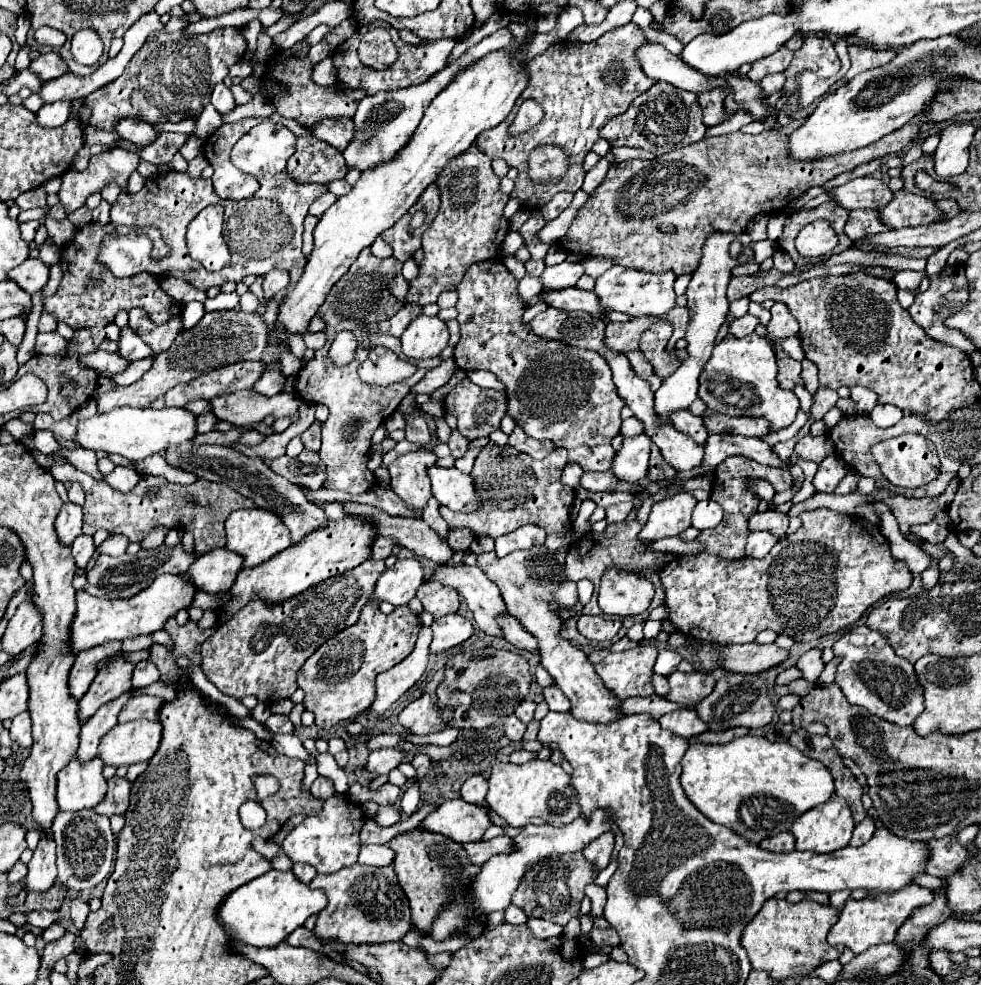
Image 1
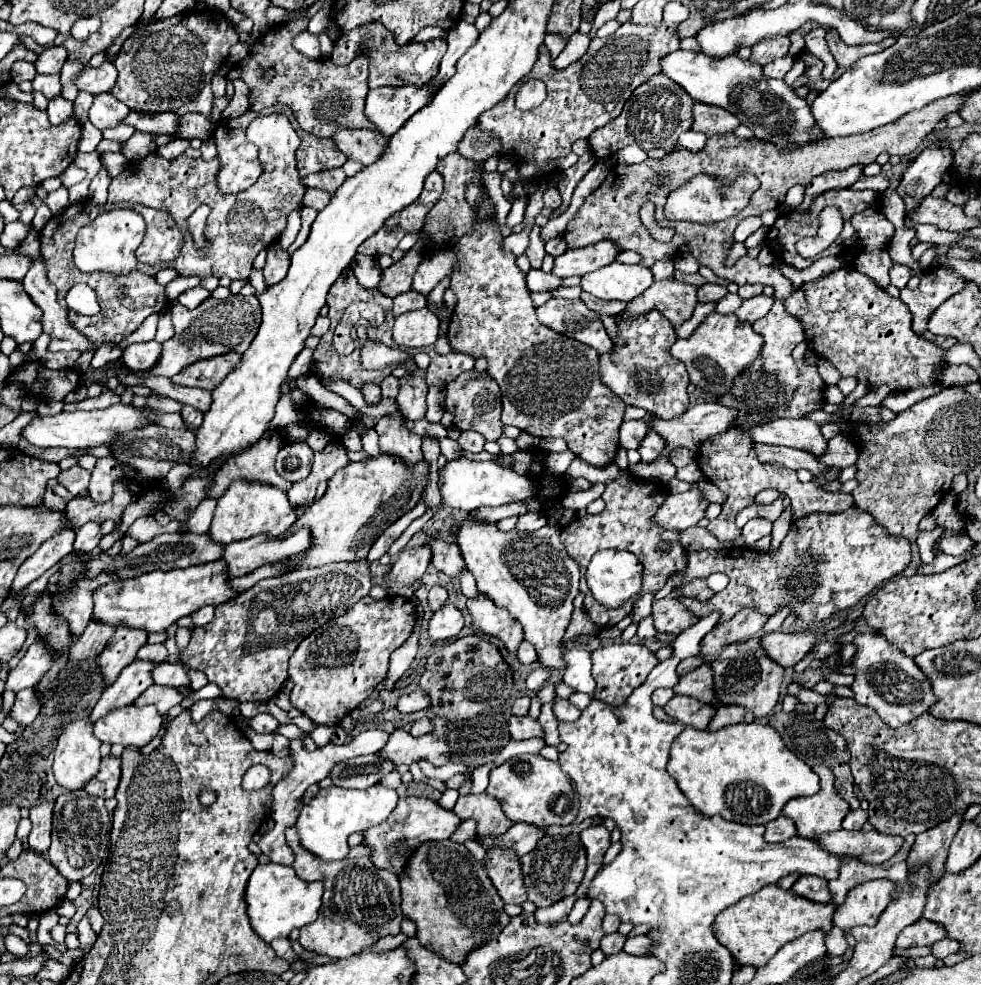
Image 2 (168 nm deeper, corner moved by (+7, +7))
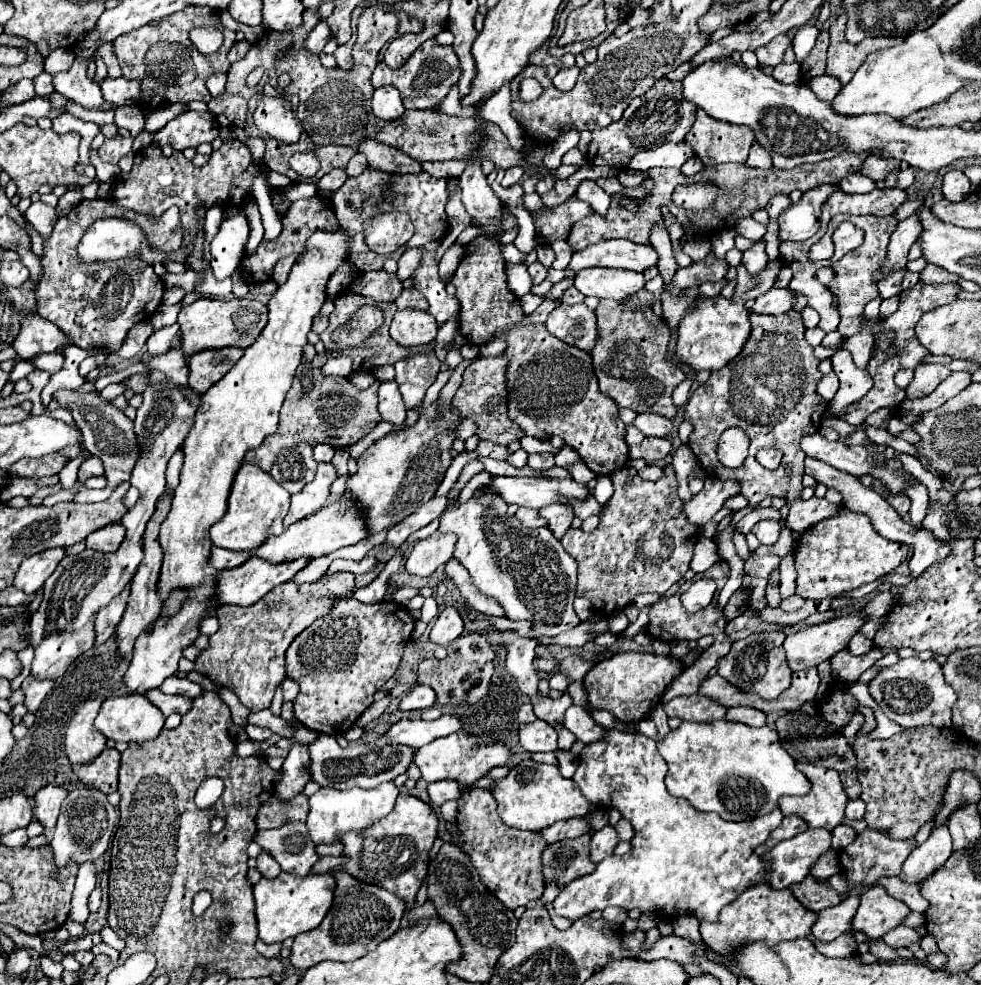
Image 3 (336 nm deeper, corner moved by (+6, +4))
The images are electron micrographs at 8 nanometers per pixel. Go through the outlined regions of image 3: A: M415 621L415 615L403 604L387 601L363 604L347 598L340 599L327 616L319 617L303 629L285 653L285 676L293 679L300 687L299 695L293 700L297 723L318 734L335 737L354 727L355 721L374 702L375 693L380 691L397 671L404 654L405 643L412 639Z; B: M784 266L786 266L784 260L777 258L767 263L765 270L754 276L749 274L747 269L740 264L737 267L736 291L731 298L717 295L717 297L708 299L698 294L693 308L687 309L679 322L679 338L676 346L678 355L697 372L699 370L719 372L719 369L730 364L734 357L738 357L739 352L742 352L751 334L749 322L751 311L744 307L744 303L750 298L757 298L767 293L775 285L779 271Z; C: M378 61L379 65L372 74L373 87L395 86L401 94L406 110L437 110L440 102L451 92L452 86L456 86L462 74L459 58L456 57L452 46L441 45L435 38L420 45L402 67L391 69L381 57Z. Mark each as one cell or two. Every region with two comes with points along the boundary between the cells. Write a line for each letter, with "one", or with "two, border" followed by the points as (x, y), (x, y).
A: one
B: one
C: one

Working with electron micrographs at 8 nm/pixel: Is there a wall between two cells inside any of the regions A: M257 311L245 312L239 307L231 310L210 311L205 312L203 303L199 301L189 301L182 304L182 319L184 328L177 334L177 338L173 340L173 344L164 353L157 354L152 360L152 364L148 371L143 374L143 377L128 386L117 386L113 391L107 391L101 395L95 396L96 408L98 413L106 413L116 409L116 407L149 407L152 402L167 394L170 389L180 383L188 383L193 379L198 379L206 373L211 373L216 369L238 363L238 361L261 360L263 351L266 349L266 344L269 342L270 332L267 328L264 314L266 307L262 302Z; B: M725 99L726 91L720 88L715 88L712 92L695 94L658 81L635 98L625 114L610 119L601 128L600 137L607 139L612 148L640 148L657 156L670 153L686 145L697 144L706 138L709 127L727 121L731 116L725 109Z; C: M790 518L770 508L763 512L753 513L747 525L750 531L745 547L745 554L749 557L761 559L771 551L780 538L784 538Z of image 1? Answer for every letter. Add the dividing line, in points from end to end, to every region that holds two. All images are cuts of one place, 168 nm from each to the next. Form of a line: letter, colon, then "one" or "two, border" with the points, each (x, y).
A: two, border (206, 312), (193, 326), (184, 328)
B: two, border (697, 94), (696, 99), (701, 109), (701, 119), (707, 128)
C: two, border (750, 532), (768, 530), (779, 538)

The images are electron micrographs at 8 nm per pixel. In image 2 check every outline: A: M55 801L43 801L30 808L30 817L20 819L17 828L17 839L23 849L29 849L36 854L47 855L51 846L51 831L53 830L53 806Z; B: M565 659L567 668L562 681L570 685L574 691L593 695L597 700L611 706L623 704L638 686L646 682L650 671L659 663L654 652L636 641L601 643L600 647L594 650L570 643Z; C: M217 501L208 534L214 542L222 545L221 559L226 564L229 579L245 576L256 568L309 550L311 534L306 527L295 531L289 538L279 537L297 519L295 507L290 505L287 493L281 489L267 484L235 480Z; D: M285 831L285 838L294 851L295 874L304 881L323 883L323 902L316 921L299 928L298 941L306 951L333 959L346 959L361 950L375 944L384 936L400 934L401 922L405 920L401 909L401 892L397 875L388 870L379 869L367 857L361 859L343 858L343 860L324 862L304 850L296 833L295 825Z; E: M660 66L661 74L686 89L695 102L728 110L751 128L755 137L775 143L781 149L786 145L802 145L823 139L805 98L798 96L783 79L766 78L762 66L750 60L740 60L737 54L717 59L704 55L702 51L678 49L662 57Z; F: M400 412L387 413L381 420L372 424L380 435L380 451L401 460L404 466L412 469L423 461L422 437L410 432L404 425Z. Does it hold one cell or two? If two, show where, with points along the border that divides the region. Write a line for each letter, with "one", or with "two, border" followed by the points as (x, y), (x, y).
A: two, border (29, 818), (30, 831), (26, 837), (29, 848)
B: two, border (592, 650), (590, 652), (590, 673), (595, 682), (594, 695)
C: two, border (278, 537), (259, 533), (246, 539), (231, 541), (228, 544), (222, 545)
D: one
E: one
F: one

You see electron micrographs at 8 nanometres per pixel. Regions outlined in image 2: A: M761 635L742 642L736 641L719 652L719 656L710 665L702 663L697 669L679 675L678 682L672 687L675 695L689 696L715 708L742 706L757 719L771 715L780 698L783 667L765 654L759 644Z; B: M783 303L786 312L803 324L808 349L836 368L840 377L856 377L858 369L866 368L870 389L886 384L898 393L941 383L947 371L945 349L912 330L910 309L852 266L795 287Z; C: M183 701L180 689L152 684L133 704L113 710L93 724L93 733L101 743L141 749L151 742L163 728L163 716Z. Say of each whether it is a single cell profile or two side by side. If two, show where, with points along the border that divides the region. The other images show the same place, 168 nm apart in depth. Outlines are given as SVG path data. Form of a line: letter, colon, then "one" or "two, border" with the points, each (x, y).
A: two, border (709, 665), (712, 672), (713, 695), (711, 703)
B: one
C: two, border (132, 705), (141, 707), (150, 704), (162, 716)

